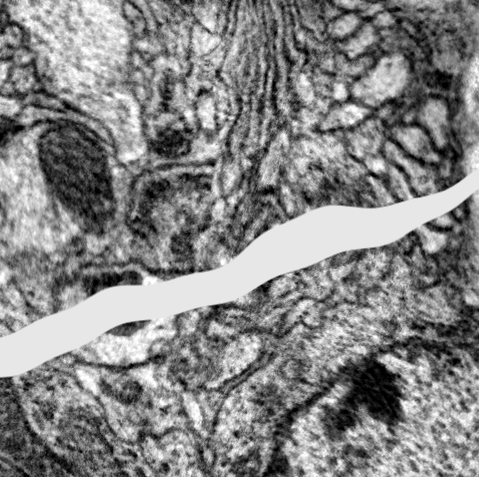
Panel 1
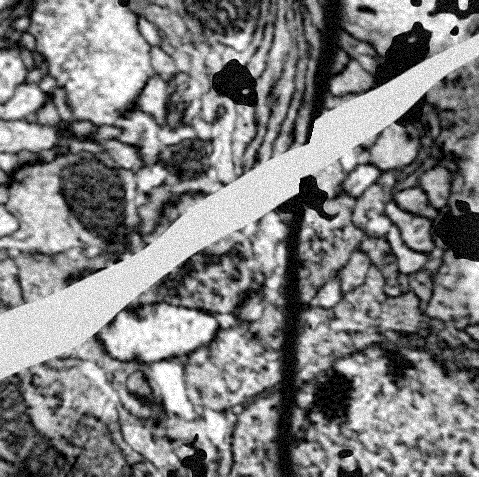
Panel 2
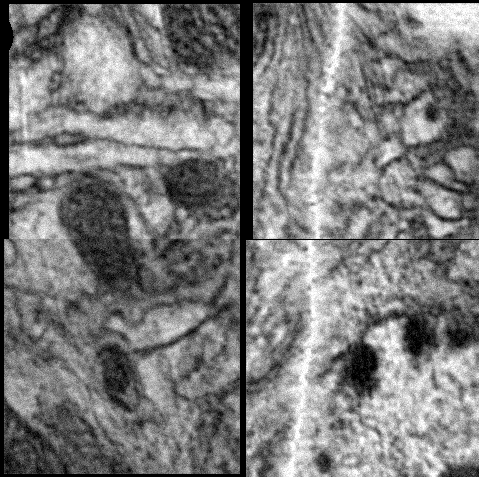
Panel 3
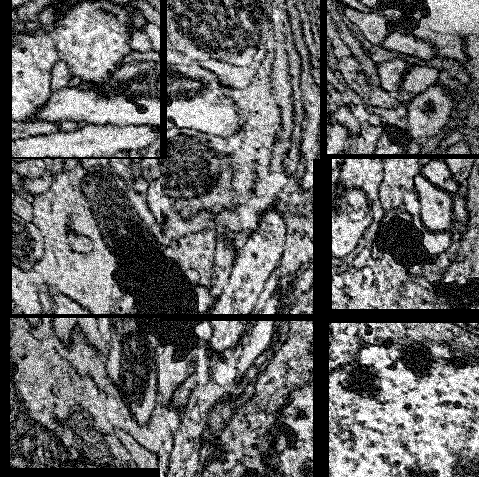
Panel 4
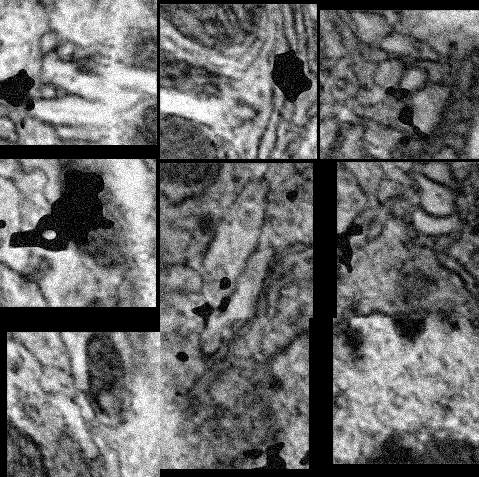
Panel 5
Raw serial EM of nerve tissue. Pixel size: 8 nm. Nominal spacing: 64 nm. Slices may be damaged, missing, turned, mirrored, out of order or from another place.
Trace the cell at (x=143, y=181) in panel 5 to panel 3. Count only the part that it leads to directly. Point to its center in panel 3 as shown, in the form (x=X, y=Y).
(x=160, y=210)

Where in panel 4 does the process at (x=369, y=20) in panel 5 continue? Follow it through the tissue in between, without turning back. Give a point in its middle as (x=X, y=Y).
(x=373, y=26)

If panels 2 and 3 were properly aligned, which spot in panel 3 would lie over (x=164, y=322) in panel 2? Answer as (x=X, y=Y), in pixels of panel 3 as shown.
(x=140, y=317)

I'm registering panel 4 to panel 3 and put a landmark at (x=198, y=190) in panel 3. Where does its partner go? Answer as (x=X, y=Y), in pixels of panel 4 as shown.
(x=169, y=169)

